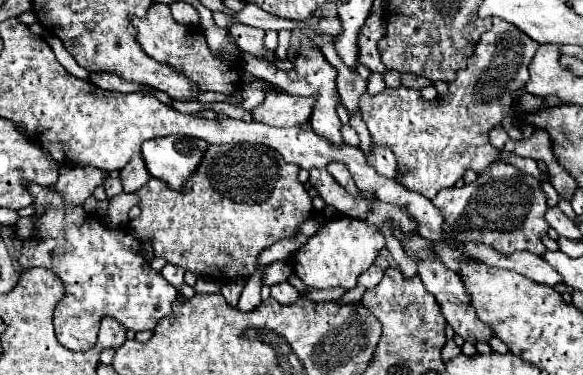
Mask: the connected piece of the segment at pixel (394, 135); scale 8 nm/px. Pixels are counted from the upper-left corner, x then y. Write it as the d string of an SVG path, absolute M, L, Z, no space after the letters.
M492 18L492 30L482 34L472 58L468 60L466 70L460 70L456 74L456 80L450 84L450 92L446 96L426 100L420 96L420 90L410 90L404 86L400 88L386 86L376 96L364 92L360 96L362 120L370 130L372 142L388 146L394 152L398 160L398 174L394 180L402 182L402 186L406 186L408 190L414 190L426 198L434 198L442 188L452 188L456 180L462 178L464 170L470 168L480 174L482 170L486 170L486 166L496 162L500 150L494 150L494 146L490 146L488 132L490 128L500 124L502 118L510 112L510 106L514 104L512 92L524 88L524 84L528 82L528 64L534 58L538 46L540 46L538 42L534 42L514 24L502 18Z

